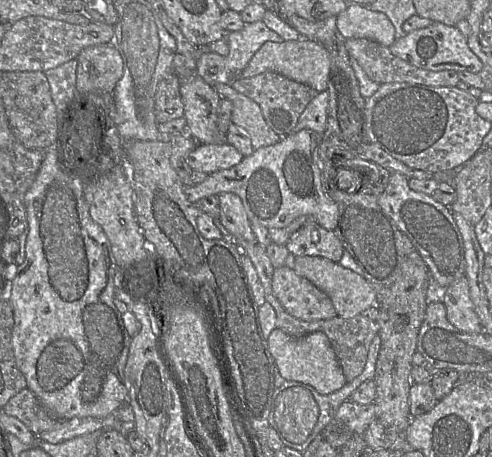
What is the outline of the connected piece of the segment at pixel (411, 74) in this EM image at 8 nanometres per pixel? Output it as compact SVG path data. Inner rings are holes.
M349 38L345 40L345 47L352 60L355 60L366 75L378 84L403 82L435 87L455 87L461 79L454 70L432 71L416 67L395 56L389 47L367 38Z

